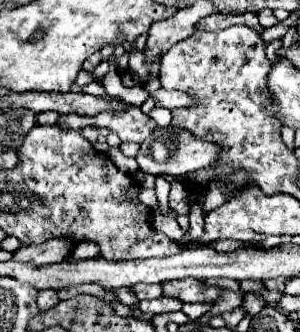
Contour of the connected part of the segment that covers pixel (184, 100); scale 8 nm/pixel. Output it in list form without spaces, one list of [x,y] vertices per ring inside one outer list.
[[[158,89],[152,93],[152,99],[156,101],[156,107],[166,107],[166,109],[180,109],[180,107],[190,107],[196,105],[196,99],[192,95],[180,91],[164,91]]]

